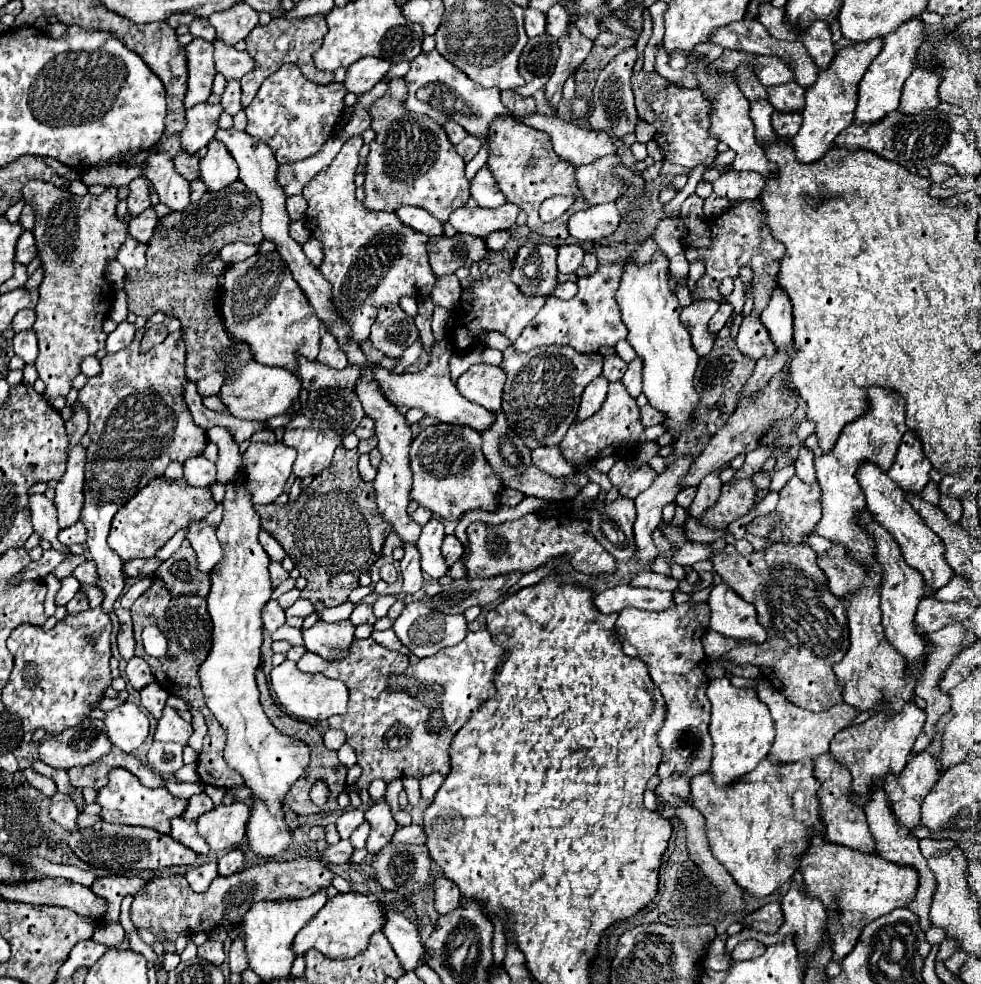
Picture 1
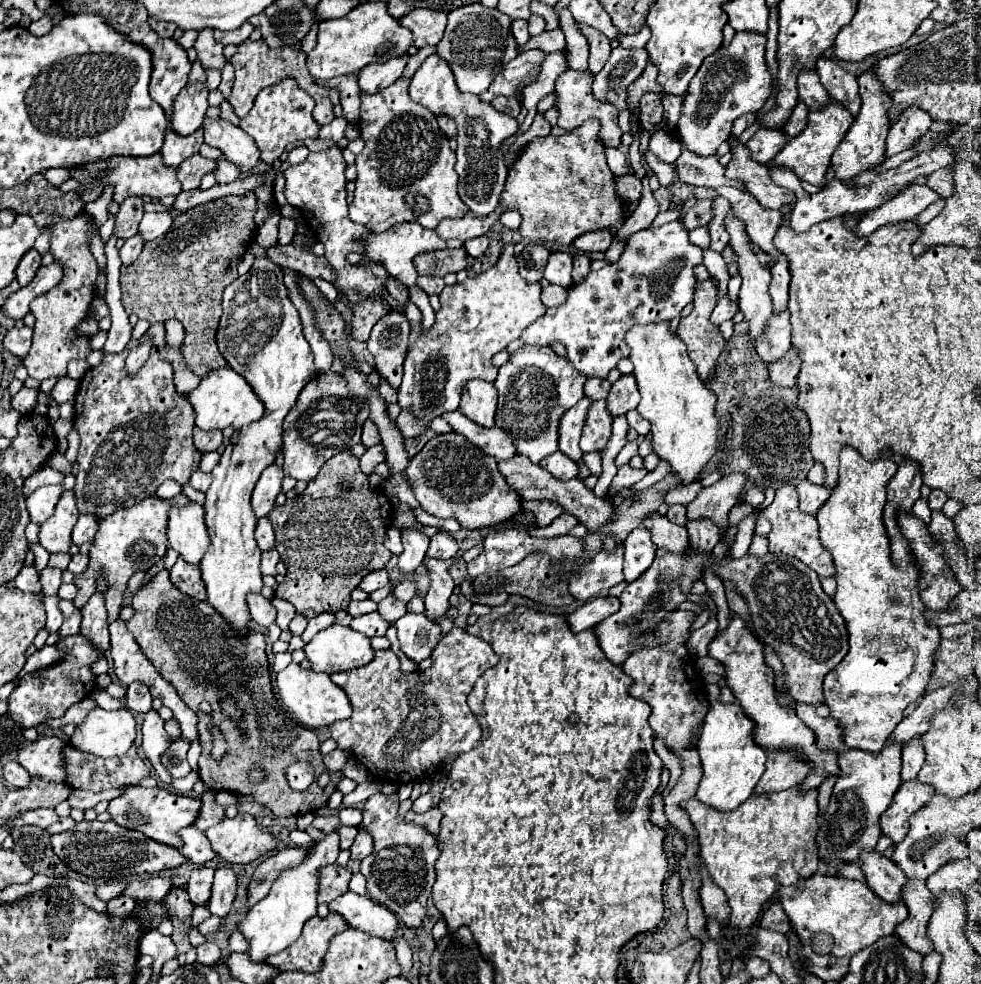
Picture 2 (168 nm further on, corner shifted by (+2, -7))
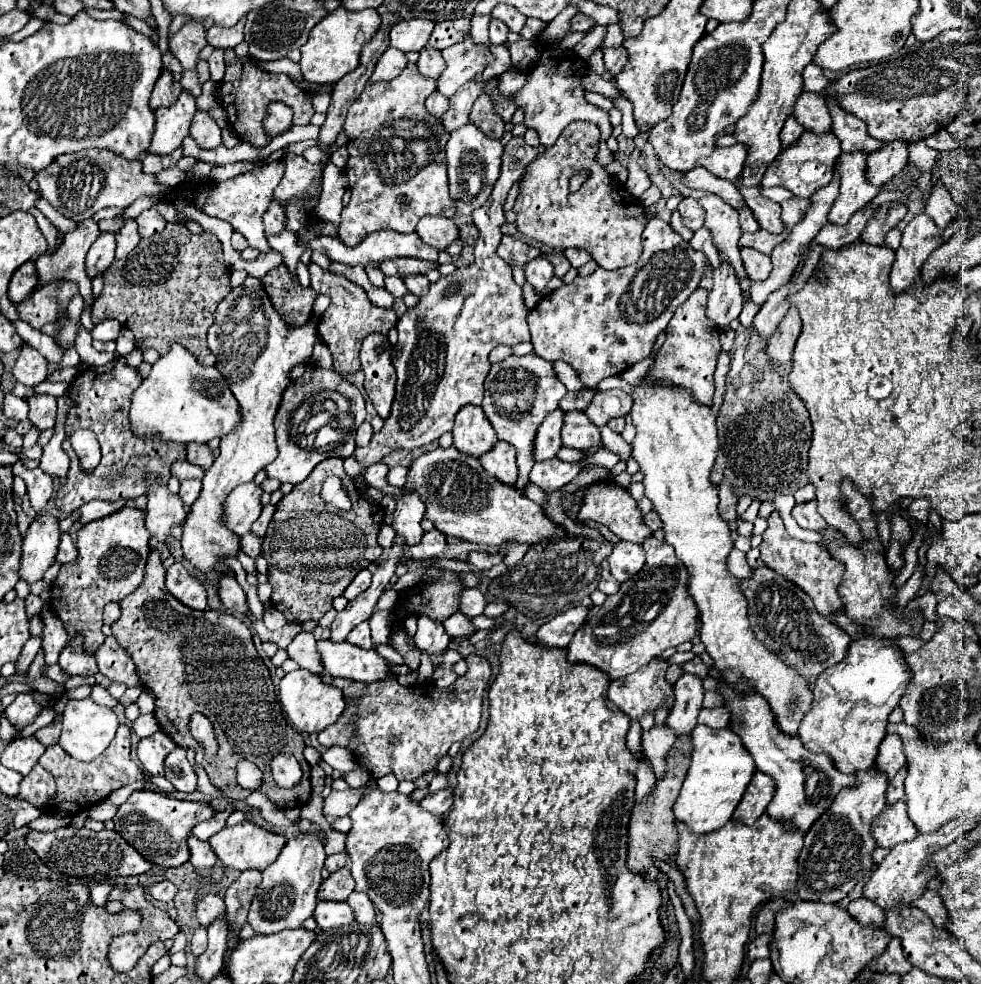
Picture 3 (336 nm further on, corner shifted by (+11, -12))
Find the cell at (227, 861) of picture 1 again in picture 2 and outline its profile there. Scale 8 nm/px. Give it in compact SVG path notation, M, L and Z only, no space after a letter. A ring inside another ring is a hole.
M220 867L214 873L214 885L212 885L212 897L208 901L208 909L212 915L226 917L232 909L232 903L236 899L238 881L236 873L228 867Z

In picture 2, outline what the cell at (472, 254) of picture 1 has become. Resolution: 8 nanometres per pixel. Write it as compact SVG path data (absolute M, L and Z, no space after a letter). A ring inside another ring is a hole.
M464 247L460 249L442 249L434 253L420 253L414 257L414 267L420 275L444 277L448 273L458 273L466 269L468 253Z

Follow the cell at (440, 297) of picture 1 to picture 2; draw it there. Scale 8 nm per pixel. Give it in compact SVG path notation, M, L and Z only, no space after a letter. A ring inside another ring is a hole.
M418 277L418 287L428 295L440 295L446 283L444 279L438 279L438 277Z

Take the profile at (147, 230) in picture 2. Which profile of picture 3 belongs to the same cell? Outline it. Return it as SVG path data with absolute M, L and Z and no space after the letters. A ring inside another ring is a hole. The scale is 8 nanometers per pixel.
M155 208L143 210L135 220L137 220L137 224L139 224L139 236L141 236L141 238L149 238L149 236L161 232L161 230L165 228L165 224L167 224L165 218L163 218Z

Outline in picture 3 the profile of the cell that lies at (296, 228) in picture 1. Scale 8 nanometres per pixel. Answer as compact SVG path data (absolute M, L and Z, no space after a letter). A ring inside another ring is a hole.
M273 200L269 204L269 210L263 216L263 224L265 224L265 232L269 234L277 234L285 230L285 208L281 206L279 200Z

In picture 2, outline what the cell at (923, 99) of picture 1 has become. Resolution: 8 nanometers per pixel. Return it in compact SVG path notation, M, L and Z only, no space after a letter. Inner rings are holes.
M916 105L904 109L890 127L890 137L886 139L886 155L894 155L912 147L914 141L918 141L918 137L930 129L930 125L930 113L924 109Z

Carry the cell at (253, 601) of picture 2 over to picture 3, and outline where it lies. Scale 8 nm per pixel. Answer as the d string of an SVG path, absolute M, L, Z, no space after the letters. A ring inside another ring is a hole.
M221 576L217 592L219 592L219 598L221 598L225 608L235 610L239 614L245 614L245 610L247 610L245 592L243 592L243 588L237 584L237 580L233 576Z

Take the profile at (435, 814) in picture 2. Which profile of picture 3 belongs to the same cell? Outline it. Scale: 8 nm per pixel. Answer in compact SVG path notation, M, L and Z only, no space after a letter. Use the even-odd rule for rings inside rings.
M443 788L435 794L427 794L421 800L421 806L425 806L425 810L429 810L433 814L445 814L453 804L453 790L455 788Z

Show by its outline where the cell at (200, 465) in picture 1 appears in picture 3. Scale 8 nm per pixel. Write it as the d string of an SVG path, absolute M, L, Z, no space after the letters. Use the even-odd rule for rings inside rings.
M185 480L181 482L179 498L183 500L185 506L193 506L193 502L199 498L199 492L201 492L201 480Z

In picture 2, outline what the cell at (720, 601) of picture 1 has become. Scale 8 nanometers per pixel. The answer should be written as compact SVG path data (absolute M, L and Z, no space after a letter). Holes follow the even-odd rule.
M730 613L728 627L724 631L720 631L714 637L714 641L708 645L708 655L726 665L728 687L734 691L736 701L742 705L742 709L748 713L748 717L752 721L756 721L754 739L758 739L758 745L768 747L768 749L802 749L802 753L808 753L808 757L812 757L810 759L812 761L812 771L804 779L802 789L820 787L824 777L828 777L828 775L836 777L838 775L838 765L836 765L838 753L834 753L834 751L822 753L814 743L812 729L808 729L798 719L798 715L794 711L782 709L776 703L776 699L774 699L774 671L764 661L764 647L766 645L750 631L746 621L740 615Z

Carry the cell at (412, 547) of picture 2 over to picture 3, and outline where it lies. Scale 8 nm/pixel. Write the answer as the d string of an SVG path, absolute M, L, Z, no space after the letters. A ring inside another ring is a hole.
M403 488L401 496L397 498L397 508L393 512L393 518L395 518L393 528L395 528L395 532L405 536L405 540L407 540L405 552L421 540L423 514L425 514L425 504L421 502L419 494L415 490L411 492L411 490Z

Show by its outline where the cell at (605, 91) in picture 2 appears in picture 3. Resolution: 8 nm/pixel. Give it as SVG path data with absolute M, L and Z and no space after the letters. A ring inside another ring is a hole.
M619 46L619 48L603 48L603 60L605 60L605 68L613 76L617 76L623 70L625 62L627 62L627 50L623 46Z

